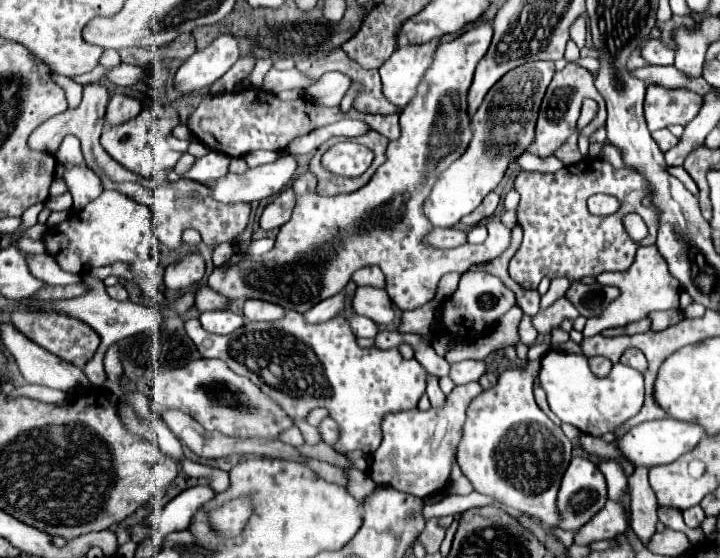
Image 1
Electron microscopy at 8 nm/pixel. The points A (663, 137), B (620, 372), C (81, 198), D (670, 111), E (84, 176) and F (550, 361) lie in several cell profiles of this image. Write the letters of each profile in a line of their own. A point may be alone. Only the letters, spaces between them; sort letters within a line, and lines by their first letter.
A
B F
C E
D

